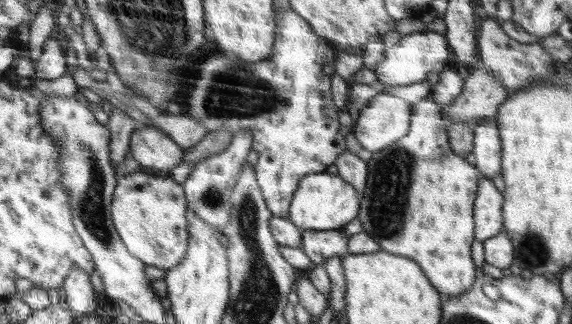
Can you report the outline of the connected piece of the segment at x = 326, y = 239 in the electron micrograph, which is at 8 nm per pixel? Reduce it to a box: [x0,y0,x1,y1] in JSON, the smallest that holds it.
[302,230,348,266]

